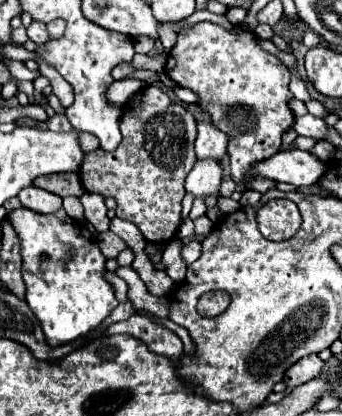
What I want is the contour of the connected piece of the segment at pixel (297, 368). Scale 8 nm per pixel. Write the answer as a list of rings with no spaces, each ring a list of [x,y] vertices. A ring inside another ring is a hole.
[[[317,354],[305,356],[301,362],[293,364],[293,366],[287,370],[283,382],[285,382],[289,388],[297,388],[297,386],[301,386],[303,382],[309,382],[309,380],[317,378],[319,372],[321,372],[321,368],[323,368],[323,360],[321,360]]]

